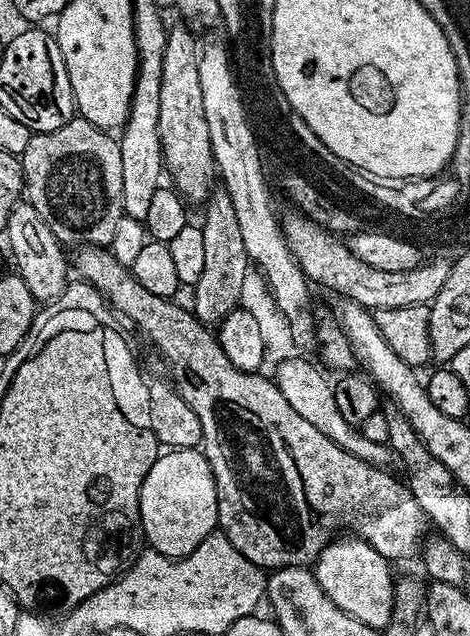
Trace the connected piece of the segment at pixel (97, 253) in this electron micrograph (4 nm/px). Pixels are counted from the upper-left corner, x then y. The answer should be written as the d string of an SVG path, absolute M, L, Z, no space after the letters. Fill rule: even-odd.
M82 245L76 250L76 253L76 276L87 284L93 285L108 304L110 301L165 356L166 363L173 368L173 373L177 376L175 385L182 399L187 403L187 407L191 407L191 411L195 411L195 415L199 415L203 452L205 458L209 460L209 466L217 484L217 523L220 532L225 533L227 539L251 563L258 565L264 571L282 569L283 567L295 567L296 565L312 566L319 554L334 540L335 534L333 532L336 529L354 529L357 532L354 534L360 540L366 541L371 547L375 547L375 551L379 551L379 555L383 555L391 563L405 561L408 557L416 558L420 554L421 546L426 540L425 527L427 528L427 518L425 512L419 507L419 503L415 503L415 495L411 495L408 484L400 476L398 476L399 478L392 477L388 473L390 471L388 468L378 467L367 463L363 459L353 457L347 451L343 451L343 447L339 447L334 441L327 439L327 435L323 435L323 431L318 431L316 427L311 427L311 423L307 423L307 419L303 419L303 415L297 414L295 407L291 407L291 403L287 403L287 399L283 399L283 391L279 391L276 380L269 378L268 381L267 378L261 377L262 374L260 372L248 373L247 371L239 371L239 367L235 367L235 363L231 363L231 359L227 359L227 355L223 355L223 347L219 347L214 330L210 326L204 325L186 306L184 309L183 306L176 305L178 303L176 300L160 297L159 295L151 295L151 291L146 291L139 284L139 279L133 277L130 266L119 263L119 259L115 259L115 255L110 253L108 248L99 245Z

